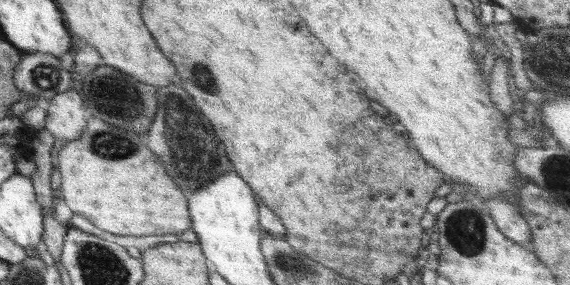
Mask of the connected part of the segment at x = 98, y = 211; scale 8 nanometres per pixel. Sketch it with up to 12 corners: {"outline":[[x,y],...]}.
{"outline":[[89,116],[61,197],[114,235],[183,233],[187,197],[138,133]]}

